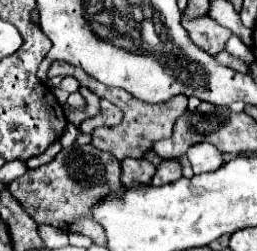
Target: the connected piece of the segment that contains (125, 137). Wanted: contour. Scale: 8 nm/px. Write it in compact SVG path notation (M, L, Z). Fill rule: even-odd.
M55 60L51 64L51 68L49 68L49 78L55 78L59 74L63 74L63 76L75 76L81 82L81 86L87 86L99 98L107 98L107 100L111 100L113 104L117 104L123 110L123 114L125 114L123 124L117 124L117 126L111 126L111 128L97 128L93 132L93 140L91 140L93 146L97 146L99 150L105 150L105 152L113 154L117 160L123 160L127 156L135 156L135 158L143 156L151 148L153 142L169 138L175 120L187 110L187 96L175 96L175 98L171 98L167 102L159 102L159 104L147 104L143 100L137 100L133 94L129 94L123 88L107 88L107 86L103 86L101 82L97 82L95 78L91 78L83 70L71 66L69 62Z

